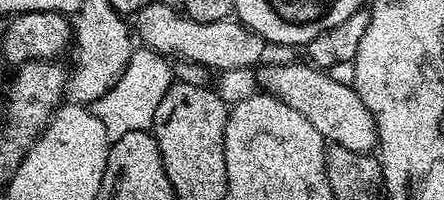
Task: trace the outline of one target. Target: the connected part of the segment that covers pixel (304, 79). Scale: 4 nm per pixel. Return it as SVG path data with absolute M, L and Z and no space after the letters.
M306 61L300 63L279 63L276 67L260 66L257 71L257 83L266 94L285 101L292 109L297 109L317 133L328 144L371 153L376 150L377 140L374 117L372 117L361 97L350 82L342 83L334 79L334 74L311 66Z

